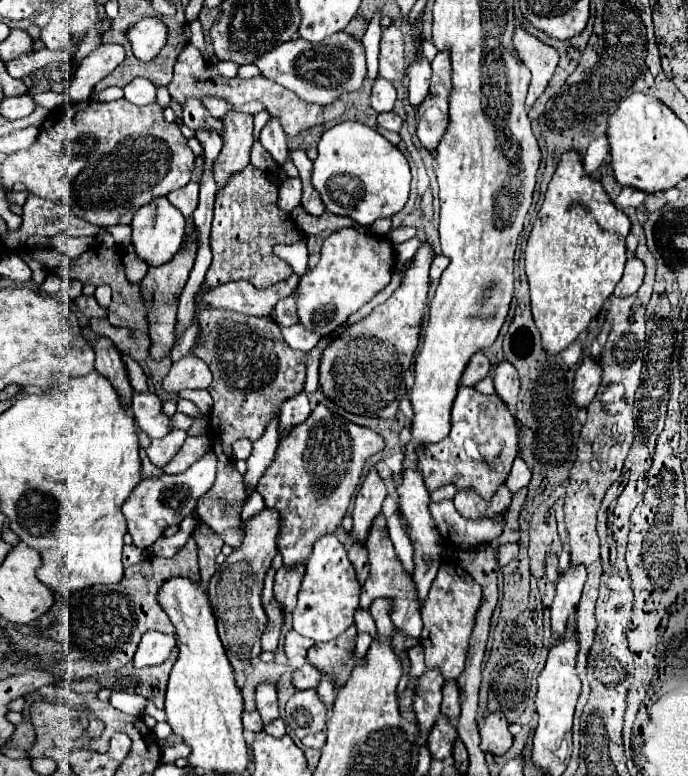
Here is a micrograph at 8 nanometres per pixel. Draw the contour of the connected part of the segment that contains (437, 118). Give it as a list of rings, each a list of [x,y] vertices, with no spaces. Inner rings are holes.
[[[439,51],[431,63],[433,77],[431,89],[425,101],[417,109],[417,137],[421,145],[435,155],[437,145],[441,143],[447,127],[449,127],[449,95],[453,89],[451,83],[451,63],[449,51]]]

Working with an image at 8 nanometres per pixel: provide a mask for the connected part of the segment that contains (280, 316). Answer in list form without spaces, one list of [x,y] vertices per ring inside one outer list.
[[[289,295],[289,297],[281,299],[281,301],[275,305],[275,311],[277,311],[277,321],[279,321],[281,325],[293,325],[293,323],[297,323],[295,295]]]

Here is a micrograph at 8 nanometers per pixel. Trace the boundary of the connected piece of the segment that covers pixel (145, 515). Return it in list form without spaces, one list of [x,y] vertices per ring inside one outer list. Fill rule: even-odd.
[[[209,451],[197,463],[193,463],[187,471],[183,471],[179,475],[143,479],[143,483],[139,483],[137,489],[123,503],[123,515],[127,519],[133,543],[141,549],[151,547],[161,537],[165,527],[181,523],[183,517],[195,509],[197,499],[213,485],[215,471],[217,471],[217,455],[213,451]]]

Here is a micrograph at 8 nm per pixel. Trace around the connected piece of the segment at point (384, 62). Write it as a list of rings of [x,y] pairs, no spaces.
[[[393,23],[381,37],[381,53],[379,53],[379,75],[391,83],[401,83],[405,77],[403,47],[405,45],[399,25]]]

